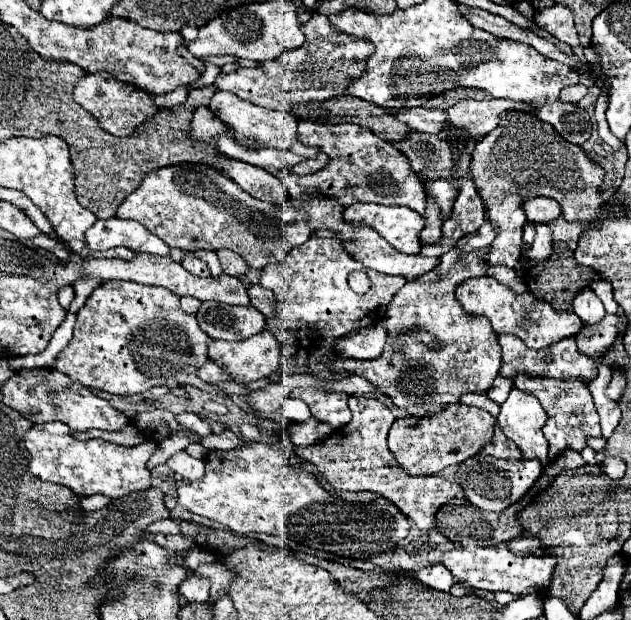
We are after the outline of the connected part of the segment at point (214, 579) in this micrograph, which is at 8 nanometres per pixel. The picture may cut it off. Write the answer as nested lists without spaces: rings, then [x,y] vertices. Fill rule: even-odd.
[[[212,562],[212,564],[202,564],[198,566],[198,570],[194,570],[196,576],[204,576],[212,582],[210,588],[210,600],[214,602],[216,598],[220,598],[222,594],[228,594],[228,586],[234,580],[234,572],[230,572],[228,568],[224,568],[224,564],[220,562]]]

